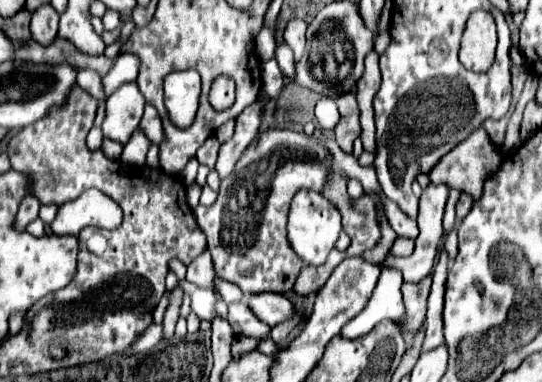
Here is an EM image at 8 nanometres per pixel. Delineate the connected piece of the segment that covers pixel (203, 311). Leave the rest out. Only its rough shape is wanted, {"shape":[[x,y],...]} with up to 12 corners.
{"shape":[[180,281],[193,300],[192,311],[209,321],[214,315],[227,318],[228,306],[211,289]]}

